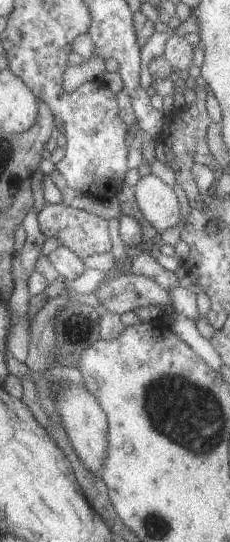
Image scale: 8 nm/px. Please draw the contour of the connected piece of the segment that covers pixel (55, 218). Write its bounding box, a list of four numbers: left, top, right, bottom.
[37,203,113,260]

